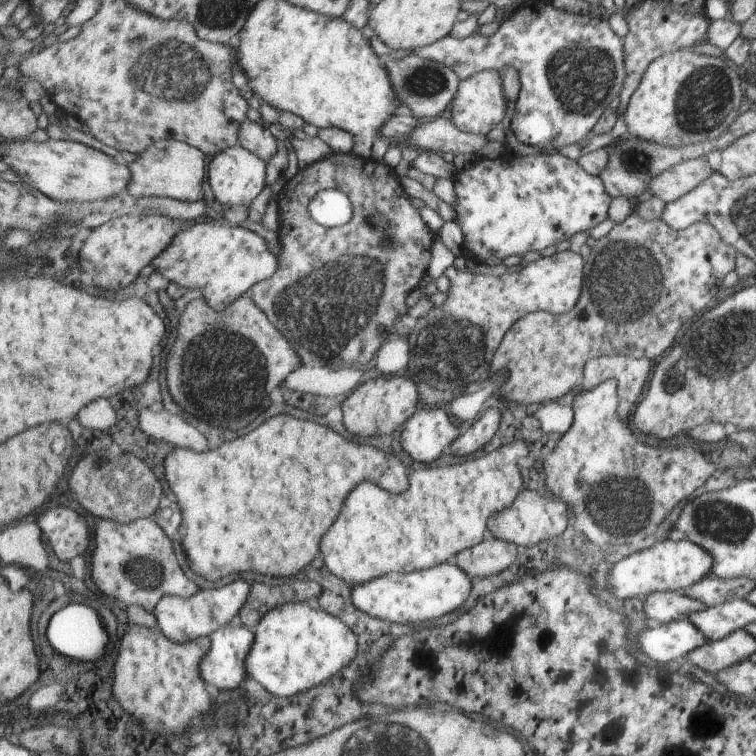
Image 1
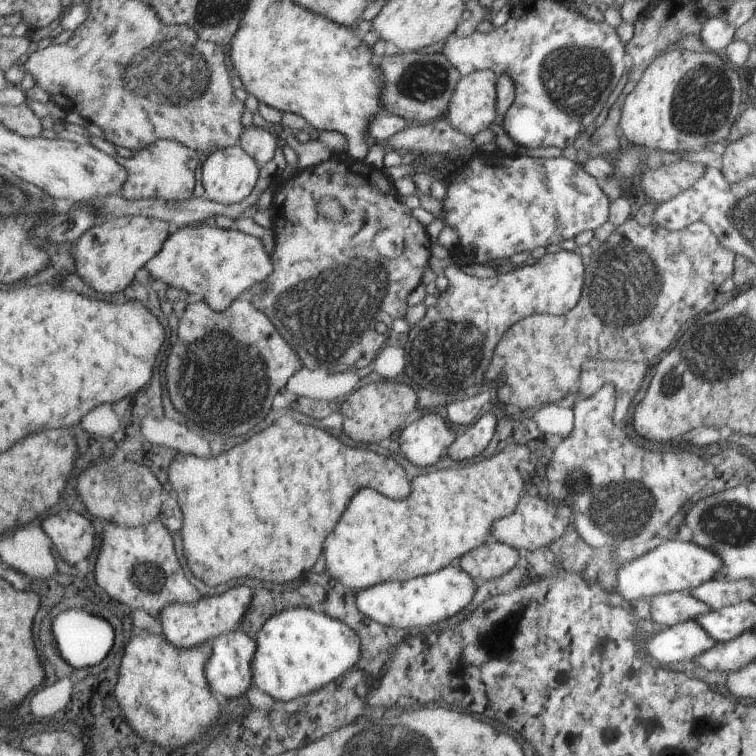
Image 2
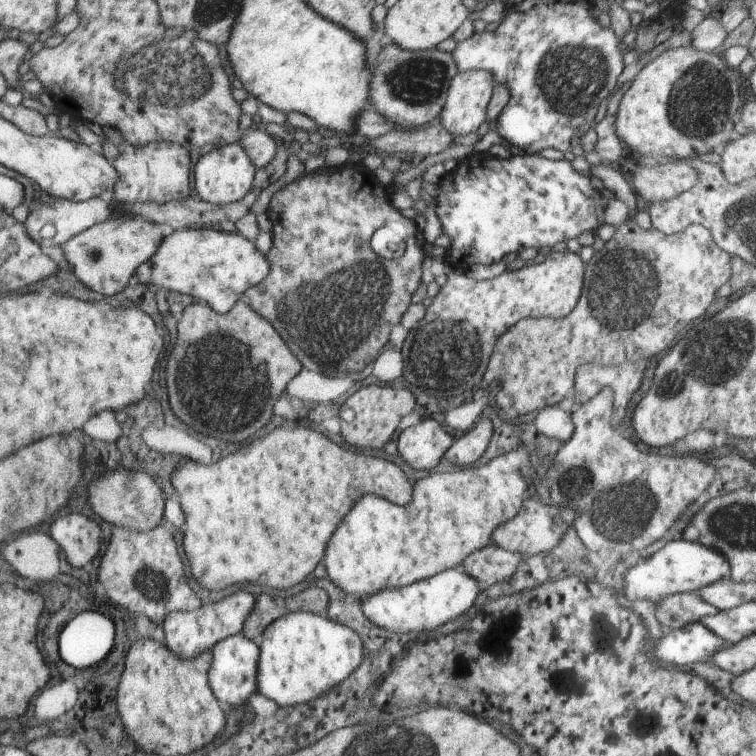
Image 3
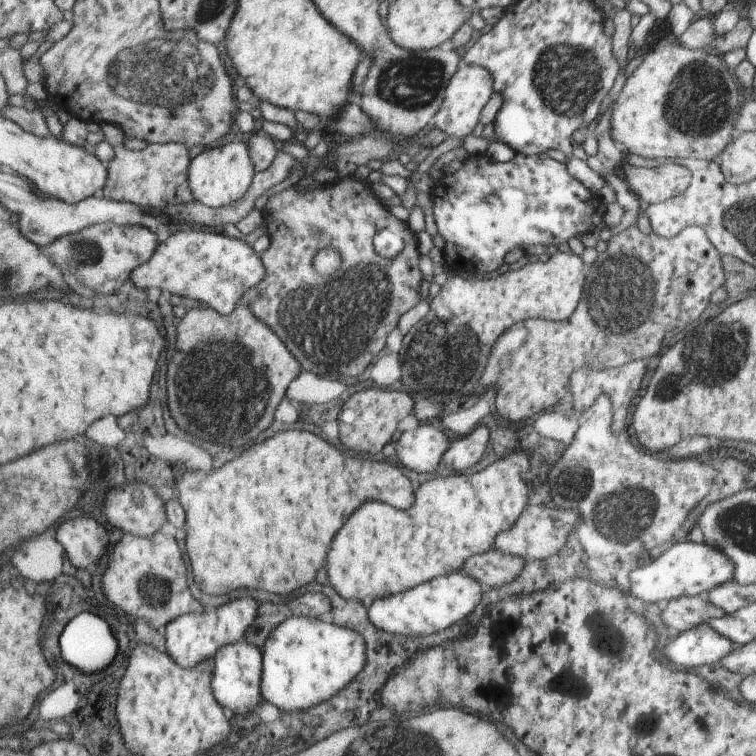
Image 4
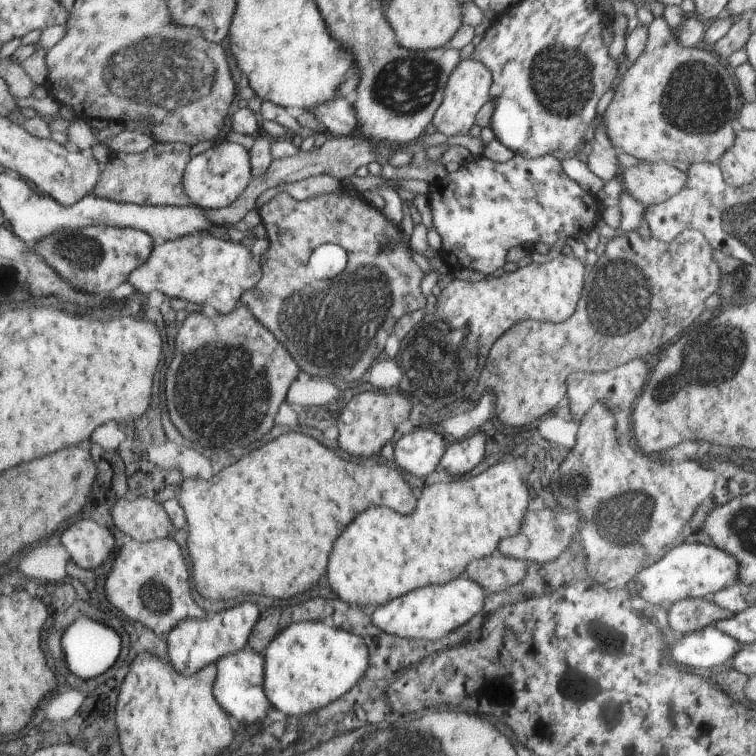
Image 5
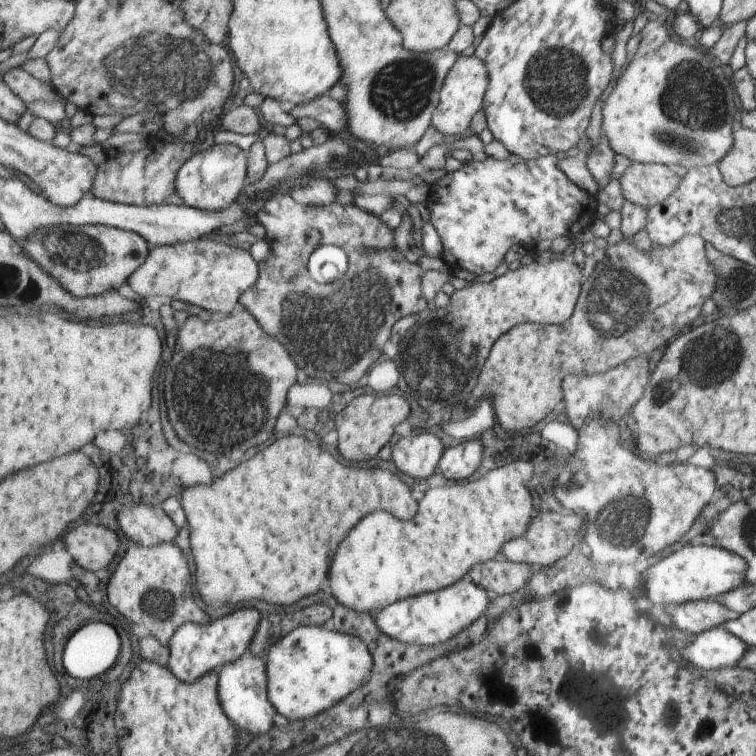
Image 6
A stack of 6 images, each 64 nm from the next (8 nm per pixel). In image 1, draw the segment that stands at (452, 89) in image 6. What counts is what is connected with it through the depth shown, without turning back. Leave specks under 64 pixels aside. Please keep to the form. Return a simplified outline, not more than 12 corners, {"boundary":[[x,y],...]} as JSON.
{"boundary":[[500,74],[460,80],[448,115],[486,135],[508,109]]}

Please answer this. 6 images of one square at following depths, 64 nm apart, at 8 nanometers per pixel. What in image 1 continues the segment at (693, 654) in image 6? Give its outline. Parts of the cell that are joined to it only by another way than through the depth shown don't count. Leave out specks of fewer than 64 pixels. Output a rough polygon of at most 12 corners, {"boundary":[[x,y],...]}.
{"boundary":[[690,620],[637,626],[651,662],[680,661],[708,644]]}

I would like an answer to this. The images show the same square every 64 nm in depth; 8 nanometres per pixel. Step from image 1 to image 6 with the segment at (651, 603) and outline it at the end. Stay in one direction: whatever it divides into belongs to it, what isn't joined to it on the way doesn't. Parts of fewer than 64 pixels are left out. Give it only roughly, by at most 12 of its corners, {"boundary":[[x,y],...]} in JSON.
{"boundary":[[716,598],[670,609],[683,633],[700,634],[741,617]]}

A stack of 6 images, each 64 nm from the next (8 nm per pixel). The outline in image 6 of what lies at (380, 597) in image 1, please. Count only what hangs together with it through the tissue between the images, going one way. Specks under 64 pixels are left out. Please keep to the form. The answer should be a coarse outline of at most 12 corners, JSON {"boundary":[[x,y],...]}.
{"boundary":[[474,581],[404,598],[375,613],[411,645],[452,640],[484,616],[491,594]]}

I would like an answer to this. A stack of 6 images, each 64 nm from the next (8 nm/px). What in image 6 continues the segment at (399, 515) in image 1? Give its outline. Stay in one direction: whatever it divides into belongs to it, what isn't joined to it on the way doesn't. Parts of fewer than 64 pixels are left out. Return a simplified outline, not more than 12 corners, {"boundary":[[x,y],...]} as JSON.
{"boundary":[[513,464],[350,530],[330,590],[354,612],[448,589],[526,534]]}

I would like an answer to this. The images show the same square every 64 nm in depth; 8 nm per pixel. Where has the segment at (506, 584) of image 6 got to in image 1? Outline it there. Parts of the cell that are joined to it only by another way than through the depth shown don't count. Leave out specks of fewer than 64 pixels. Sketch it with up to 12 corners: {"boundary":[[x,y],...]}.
{"boundary":[[490,537],[457,554],[474,580],[514,564],[516,545]]}

